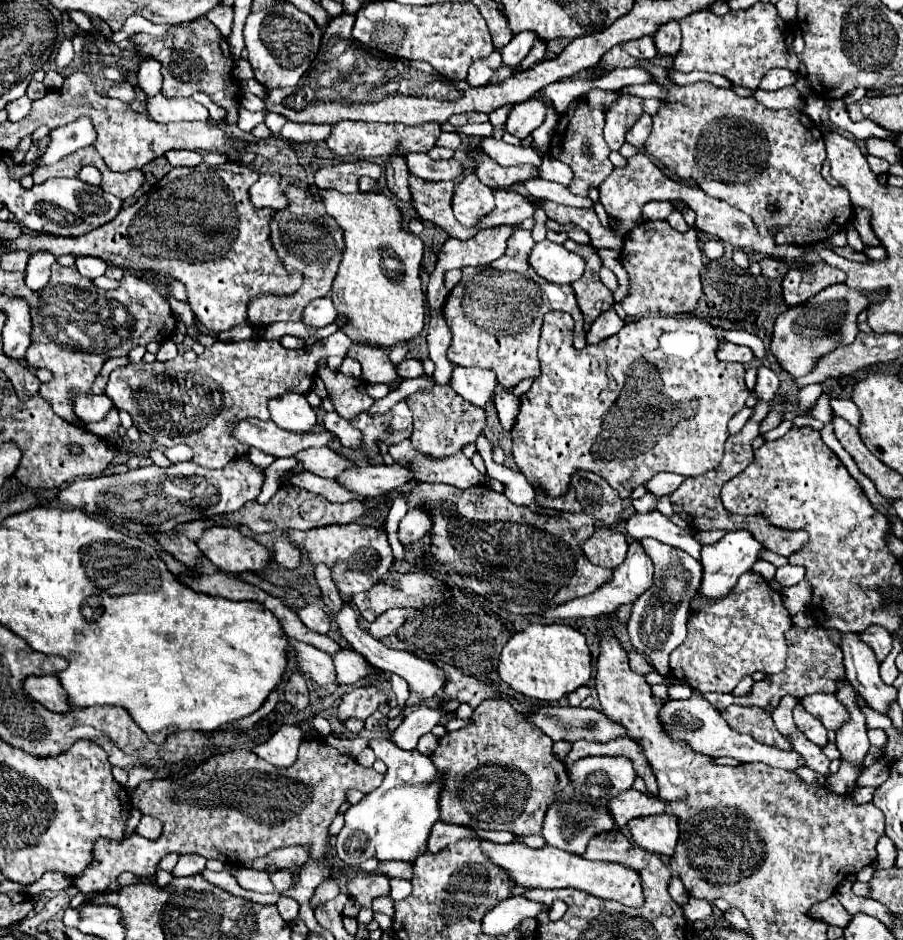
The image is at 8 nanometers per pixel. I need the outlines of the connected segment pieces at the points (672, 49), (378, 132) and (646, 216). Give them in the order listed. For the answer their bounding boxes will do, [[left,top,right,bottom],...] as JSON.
[[653,22,681,58],[325,121,441,158],[643,202,673,220]]

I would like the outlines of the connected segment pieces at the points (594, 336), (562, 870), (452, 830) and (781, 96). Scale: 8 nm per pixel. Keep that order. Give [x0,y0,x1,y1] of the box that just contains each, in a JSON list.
[[587,308,623,344],[481,840,645,908],[427,822,475,852],[753,86,805,110]]

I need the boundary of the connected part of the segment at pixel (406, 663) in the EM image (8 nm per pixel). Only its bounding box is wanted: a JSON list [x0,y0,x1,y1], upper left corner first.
[333,602,447,708]

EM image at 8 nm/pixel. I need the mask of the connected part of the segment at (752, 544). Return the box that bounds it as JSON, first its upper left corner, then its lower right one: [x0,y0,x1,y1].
[697,532,761,602]

